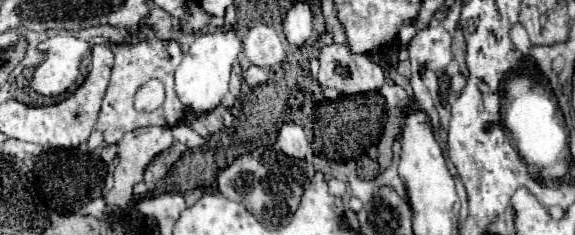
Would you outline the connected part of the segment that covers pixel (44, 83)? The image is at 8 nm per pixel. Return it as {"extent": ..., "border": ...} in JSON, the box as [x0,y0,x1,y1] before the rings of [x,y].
{"extent":[30,34,90,96],"border":[[[62,34],[46,40],[40,48],[46,52],[46,60],[36,68],[30,84],[38,94],[58,96],[76,82],[80,60],[90,46],[72,34]]]}

